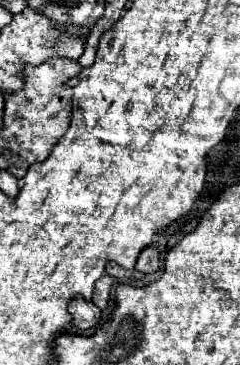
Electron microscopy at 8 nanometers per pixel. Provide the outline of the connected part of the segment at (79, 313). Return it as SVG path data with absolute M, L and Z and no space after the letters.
M73 299L69 303L69 313L73 317L73 325L79 329L91 329L101 319L101 311L85 299Z

